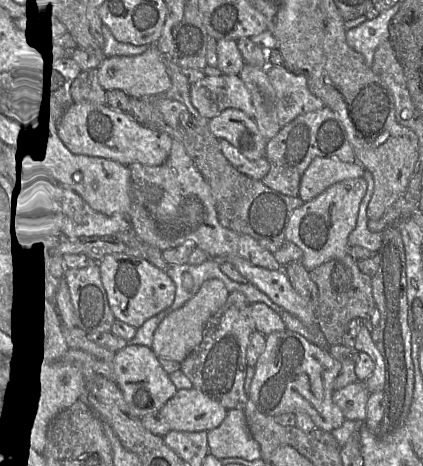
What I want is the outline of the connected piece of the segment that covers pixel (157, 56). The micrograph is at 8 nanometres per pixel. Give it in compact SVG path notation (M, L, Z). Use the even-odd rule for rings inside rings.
M156 44L142 54L133 56L113 56L104 58L98 70L98 81L106 90L124 91L130 98L142 99L151 95L163 95L171 87L171 79L166 71L165 56Z

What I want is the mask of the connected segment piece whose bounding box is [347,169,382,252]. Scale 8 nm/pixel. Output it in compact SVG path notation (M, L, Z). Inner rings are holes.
M367 169L364 170L363 177L367 183L367 189L359 205L356 226L349 234L347 244L348 249L360 246L371 252L377 252L382 243L382 232L369 231L367 217L367 207L373 193L374 182L372 174Z

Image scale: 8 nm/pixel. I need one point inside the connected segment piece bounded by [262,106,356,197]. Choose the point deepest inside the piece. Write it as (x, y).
(320, 133)

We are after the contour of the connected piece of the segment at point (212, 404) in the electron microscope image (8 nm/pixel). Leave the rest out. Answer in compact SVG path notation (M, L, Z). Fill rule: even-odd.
M178 389L158 416L174 431L209 432L222 423L227 411L200 390Z

